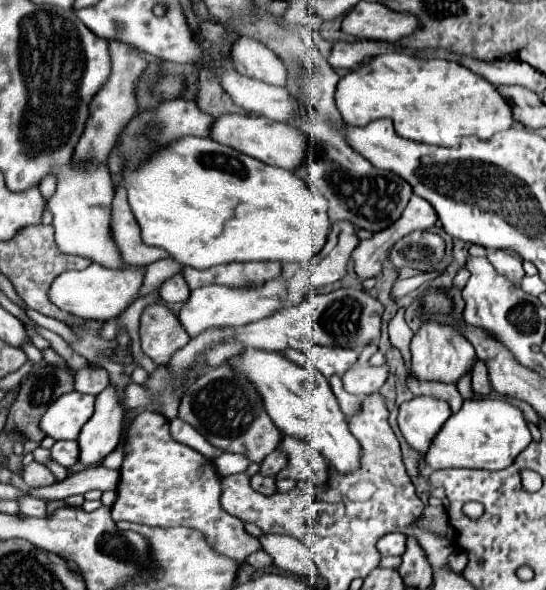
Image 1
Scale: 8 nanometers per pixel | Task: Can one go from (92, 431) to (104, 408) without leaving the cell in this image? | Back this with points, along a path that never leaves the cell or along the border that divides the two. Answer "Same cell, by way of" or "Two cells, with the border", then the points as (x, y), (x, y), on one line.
Same cell, by way of (98, 420)

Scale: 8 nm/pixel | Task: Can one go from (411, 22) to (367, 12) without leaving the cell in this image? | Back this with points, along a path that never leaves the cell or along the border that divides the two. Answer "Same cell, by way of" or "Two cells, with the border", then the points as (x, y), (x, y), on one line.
Same cell, by way of (388, 24)

